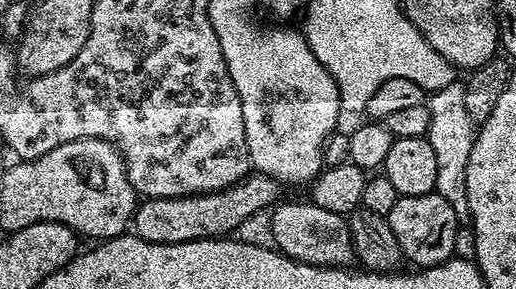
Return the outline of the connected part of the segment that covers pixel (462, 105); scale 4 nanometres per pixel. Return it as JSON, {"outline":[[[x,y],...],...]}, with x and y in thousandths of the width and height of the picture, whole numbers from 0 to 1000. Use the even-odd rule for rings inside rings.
{"outline":[[[891,280],[870,287],[828,346],[831,377],[831,446],[826,478],[845,540],[845,647],[843,664],[860,682],[884,737],[890,775],[905,775],[911,758],[907,689],[903,675],[903,592],[907,550],[919,512],[922,446],[919,422],[903,381],[901,291]]]}

